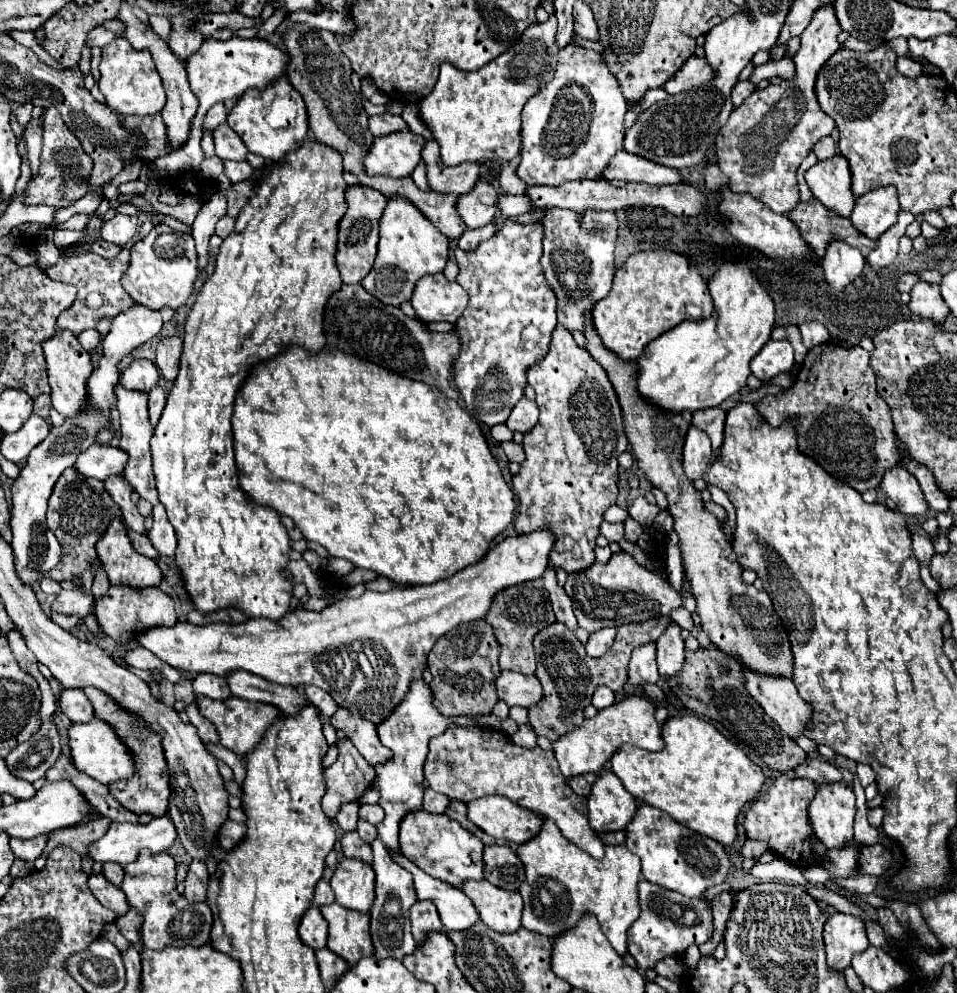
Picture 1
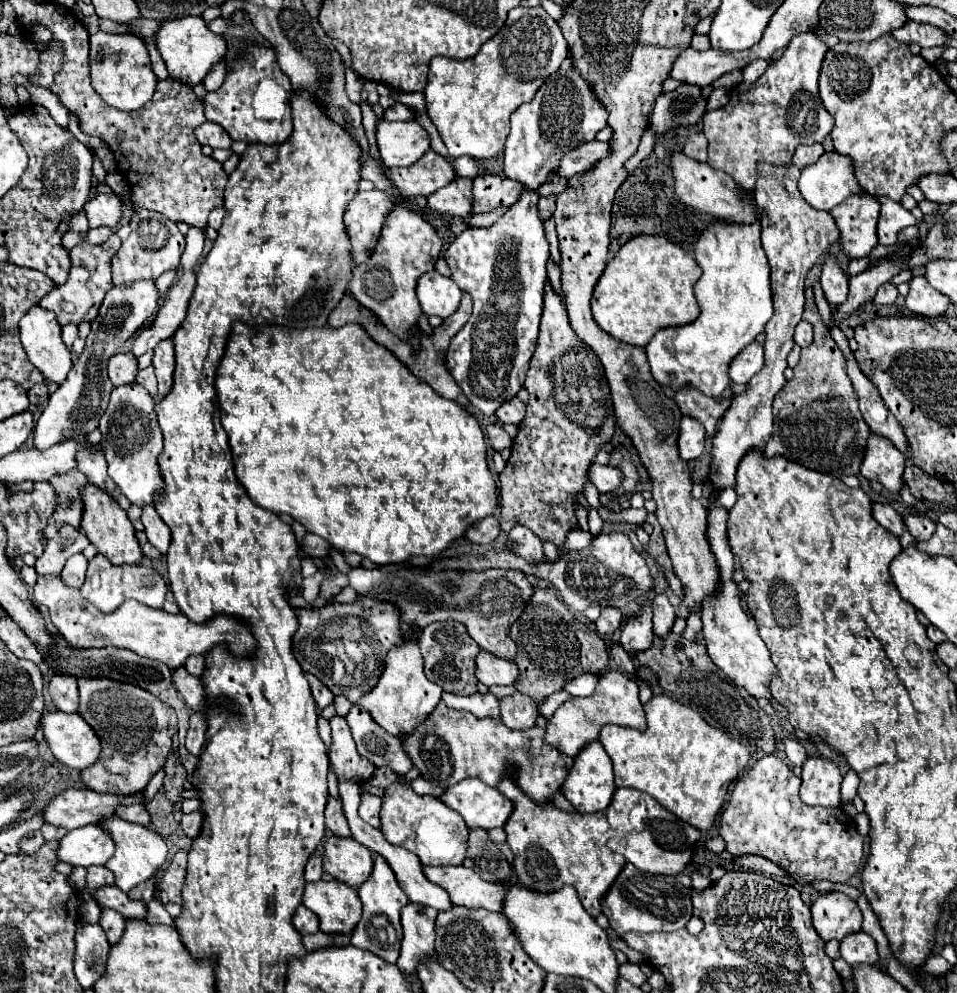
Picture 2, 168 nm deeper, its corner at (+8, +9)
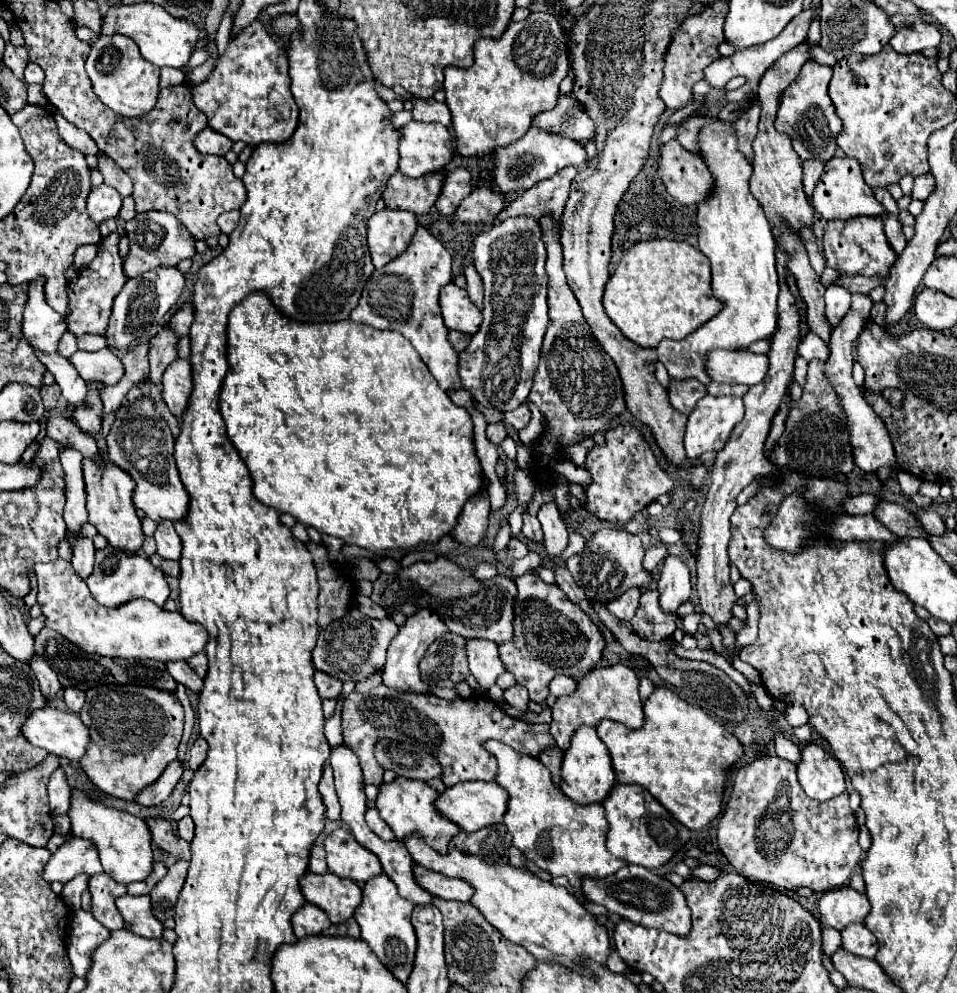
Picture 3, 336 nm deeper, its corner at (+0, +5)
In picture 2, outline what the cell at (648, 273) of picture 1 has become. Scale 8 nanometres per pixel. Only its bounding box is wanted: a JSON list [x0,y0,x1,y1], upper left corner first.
[592,235,700,347]

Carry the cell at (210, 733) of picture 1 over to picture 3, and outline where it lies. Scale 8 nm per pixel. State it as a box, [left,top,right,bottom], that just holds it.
[188,737,208,771]

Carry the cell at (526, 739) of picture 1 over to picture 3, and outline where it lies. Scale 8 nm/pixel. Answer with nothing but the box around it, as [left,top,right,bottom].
[504,685,530,711]

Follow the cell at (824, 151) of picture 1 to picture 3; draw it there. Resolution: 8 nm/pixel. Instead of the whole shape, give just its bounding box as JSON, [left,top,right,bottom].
[804,161,824,197]

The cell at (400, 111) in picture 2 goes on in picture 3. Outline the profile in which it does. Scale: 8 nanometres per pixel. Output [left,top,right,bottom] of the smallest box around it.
[412,99,450,127]

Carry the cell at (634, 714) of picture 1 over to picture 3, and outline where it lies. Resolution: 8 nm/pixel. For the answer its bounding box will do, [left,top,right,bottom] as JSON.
[550,663,644,749]

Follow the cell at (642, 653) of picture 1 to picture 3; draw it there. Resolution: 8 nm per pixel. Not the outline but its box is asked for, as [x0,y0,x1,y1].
[630,591,678,641]

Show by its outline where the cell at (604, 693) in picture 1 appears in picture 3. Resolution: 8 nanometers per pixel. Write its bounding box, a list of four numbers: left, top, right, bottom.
[550,675,576,697]

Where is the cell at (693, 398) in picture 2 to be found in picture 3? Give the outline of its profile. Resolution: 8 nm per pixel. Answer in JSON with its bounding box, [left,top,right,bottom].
[668,379,706,415]

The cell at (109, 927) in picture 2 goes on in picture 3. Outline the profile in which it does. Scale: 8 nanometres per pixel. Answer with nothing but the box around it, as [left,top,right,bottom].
[90,873,126,931]

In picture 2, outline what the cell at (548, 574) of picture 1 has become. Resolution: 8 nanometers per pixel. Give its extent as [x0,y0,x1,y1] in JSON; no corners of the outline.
[510,525,544,563]

